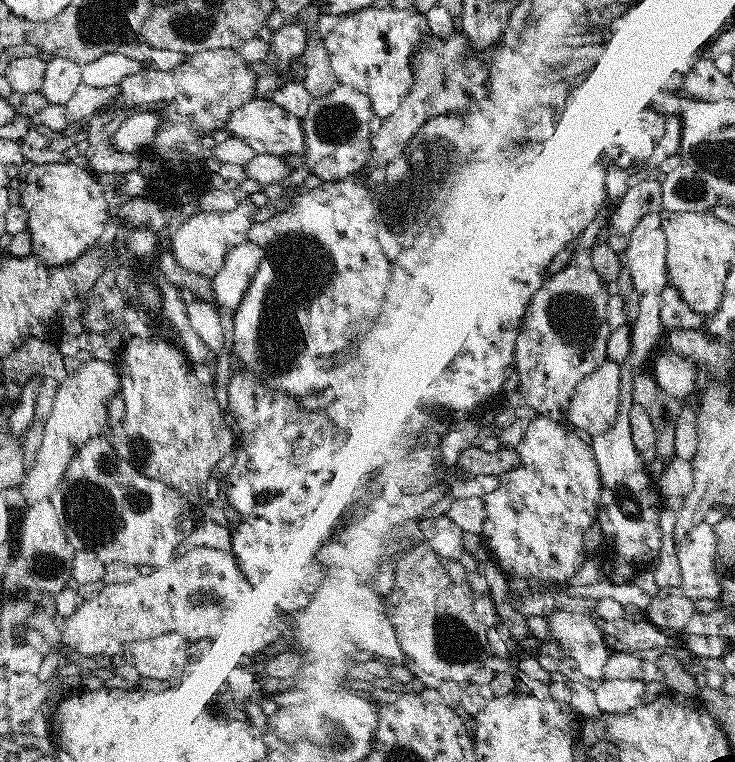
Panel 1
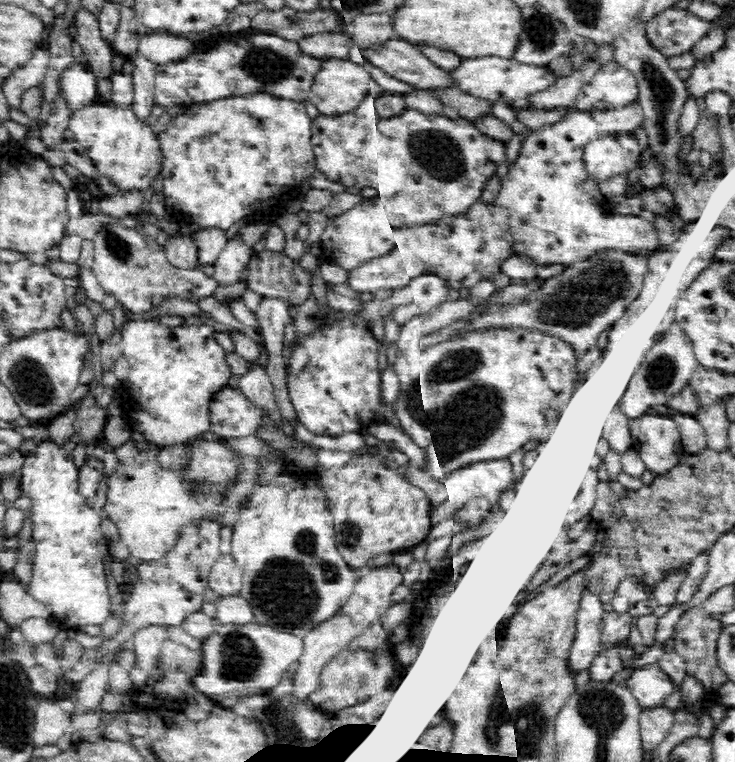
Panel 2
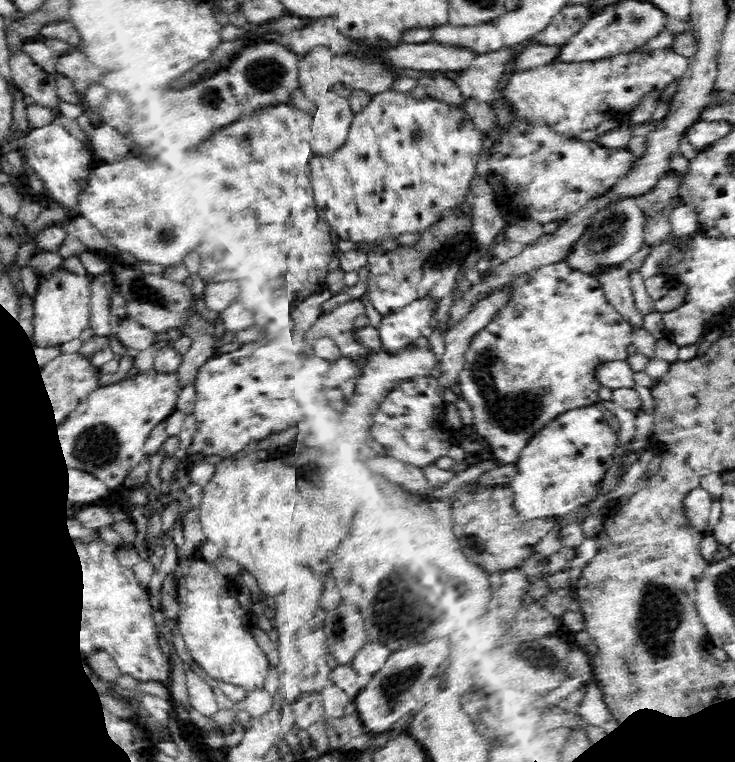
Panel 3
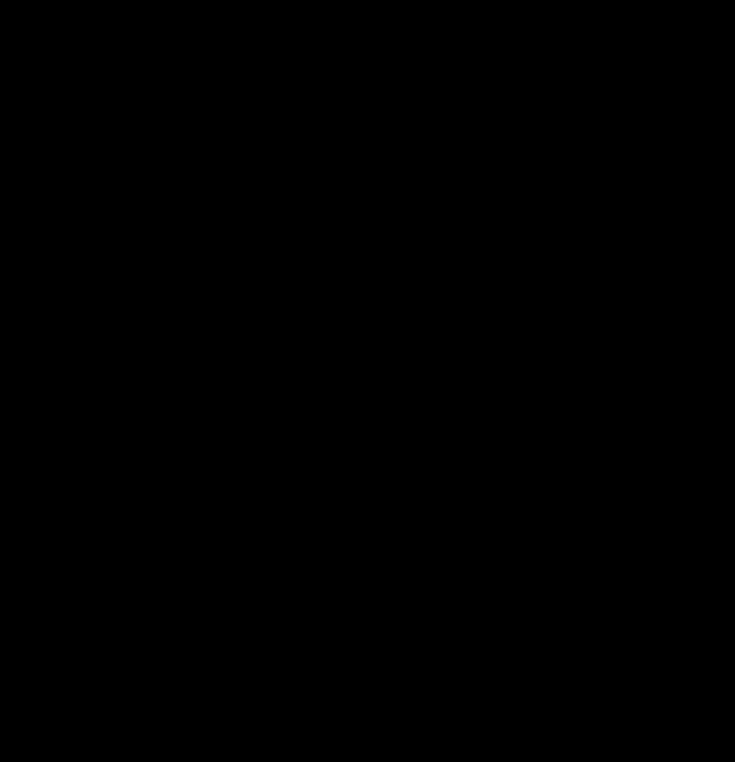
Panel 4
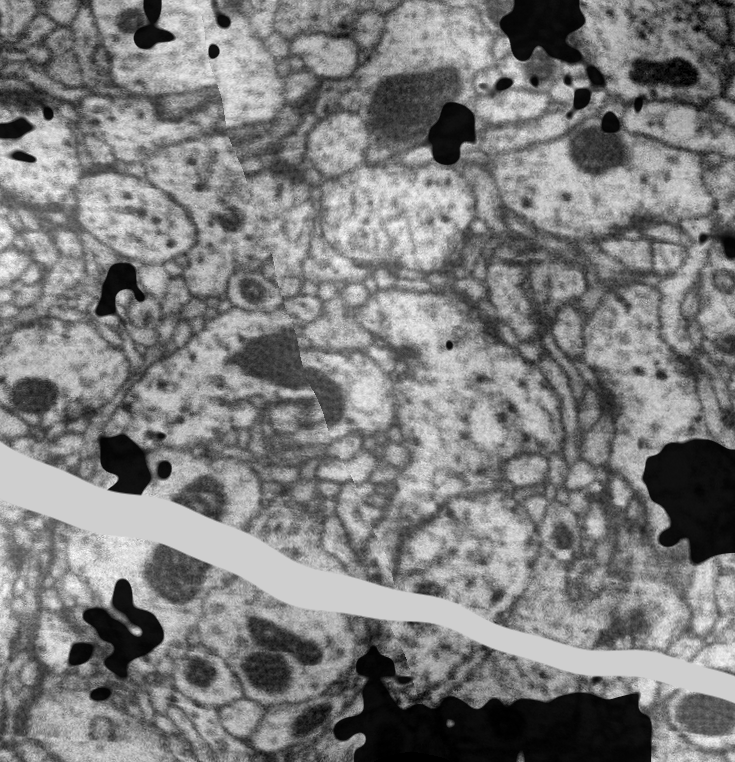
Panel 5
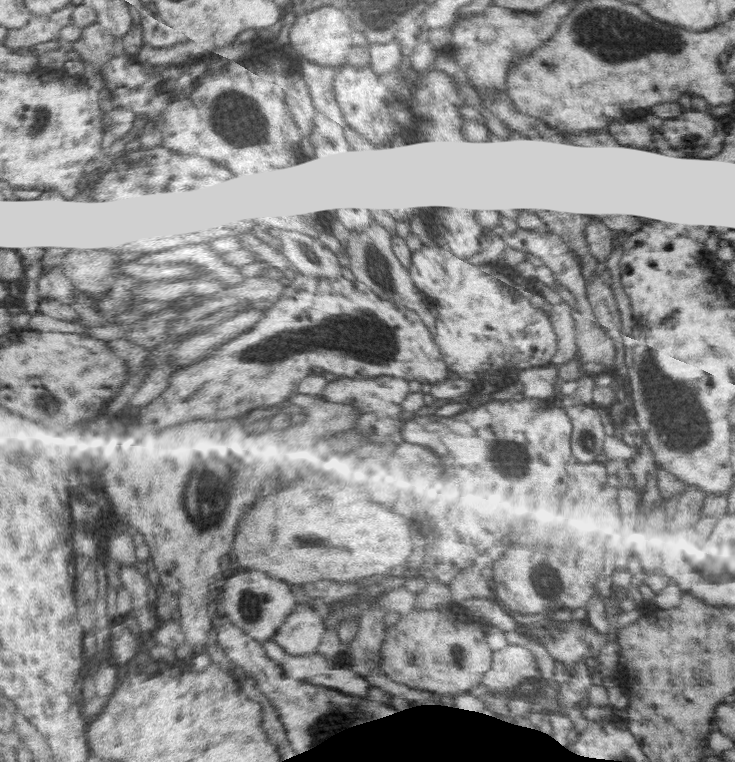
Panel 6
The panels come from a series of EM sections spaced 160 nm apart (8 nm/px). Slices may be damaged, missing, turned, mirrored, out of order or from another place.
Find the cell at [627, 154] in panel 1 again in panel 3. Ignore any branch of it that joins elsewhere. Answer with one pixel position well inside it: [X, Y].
[563, 26]

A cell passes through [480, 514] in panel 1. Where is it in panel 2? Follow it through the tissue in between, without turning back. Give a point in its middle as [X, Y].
[210, 243]

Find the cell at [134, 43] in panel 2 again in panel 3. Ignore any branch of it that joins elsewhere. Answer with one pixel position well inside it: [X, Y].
[73, 66]

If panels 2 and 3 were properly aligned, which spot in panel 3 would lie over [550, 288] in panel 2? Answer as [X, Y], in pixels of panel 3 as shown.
[556, 237]

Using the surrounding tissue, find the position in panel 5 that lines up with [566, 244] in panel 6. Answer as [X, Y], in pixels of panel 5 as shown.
[535, 294]

